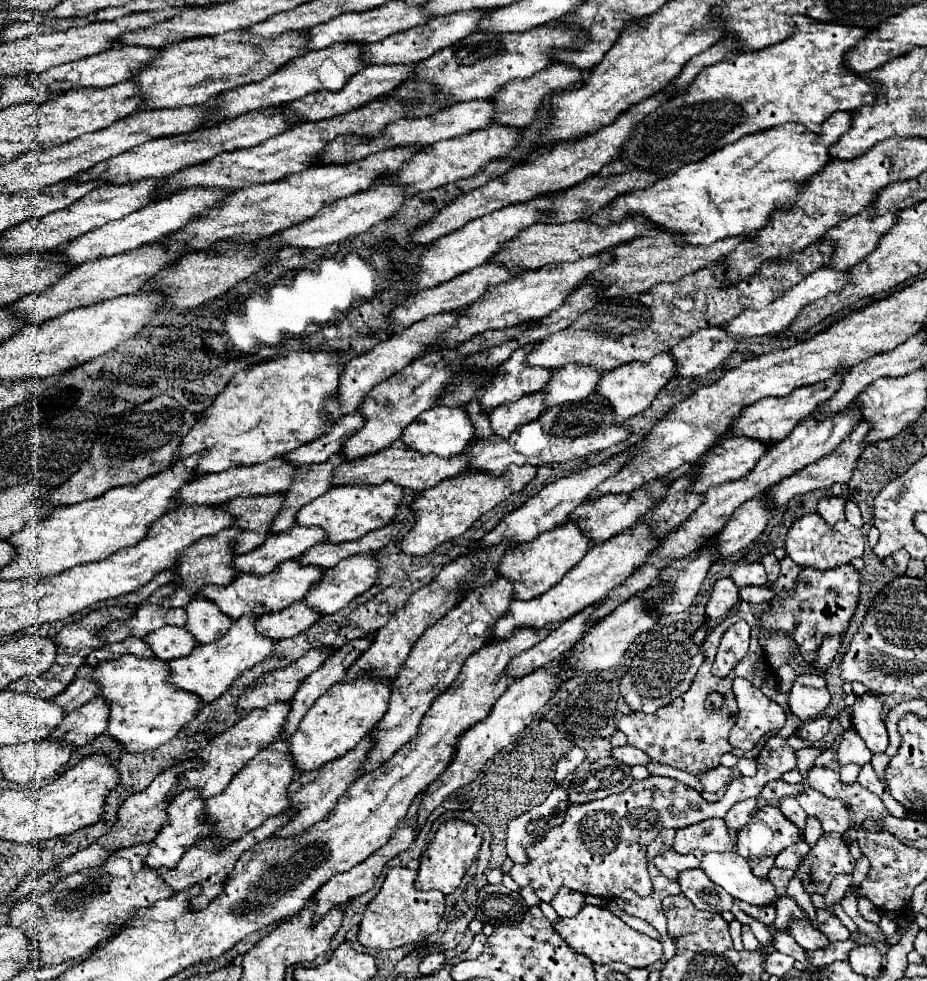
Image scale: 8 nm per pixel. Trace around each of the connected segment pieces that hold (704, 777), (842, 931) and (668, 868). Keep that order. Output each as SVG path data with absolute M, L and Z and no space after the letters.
M721 765L717 769L711 769L707 773L701 773L699 779L701 779L705 791L719 791L721 787L725 787L731 781L731 769Z
M817 909L817 927L823 931L830 942L845 941L851 937L851 933L845 929L845 925L833 915L833 909Z
M671 849L671 851L665 851L665 853L657 855L657 857L653 859L653 863L657 865L657 869L659 869L665 877L669 877L669 879L675 881L681 871L699 867L699 865L701 865L701 857L703 857L701 851L689 851L687 855L679 855L677 851Z

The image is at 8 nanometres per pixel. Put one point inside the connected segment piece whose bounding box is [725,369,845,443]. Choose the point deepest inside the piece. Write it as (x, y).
(772, 419)

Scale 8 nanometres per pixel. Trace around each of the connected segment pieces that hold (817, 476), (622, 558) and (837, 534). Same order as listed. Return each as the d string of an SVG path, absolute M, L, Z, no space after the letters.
M857 423L857 427L853 427L851 435L839 443L839 447L835 447L835 451L831 451L831 455L819 459L819 463L809 463L807 467L803 467L803 471L797 471L795 475L787 477L787 479L781 479L779 483L771 485L771 499L775 499L775 507L781 507L785 505L791 497L795 495L803 495L803 493L809 493L809 491L815 491L815 489L823 489L823 487L831 487L833 483L843 483L843 481L849 481L855 465L857 465L857 459L861 455L861 451L867 447L863 443L865 435L869 433L869 423Z
M639 523L627 531L611 537L609 541L591 547L591 551L587 551L587 555L581 559L581 563L577 563L571 571L567 571L567 575L555 587L551 587L549 591L545 591L543 595L539 595L531 601L511 601L507 613L503 617L499 617L495 621L495 625L491 627L493 641L507 639L515 633L515 629L521 629L521 627L545 629L545 627L557 625L557 623L569 619L571 615L575 615L575 611L583 611L585 607L595 605L597 601L605 599L607 591L611 591L619 583L623 583L637 567L641 567L649 559L651 551L657 545L659 545L659 539L651 537L649 525Z
M813 513L797 519L791 525L791 529L785 535L785 551L801 567L819 567L821 571L825 571L837 565L845 565L855 557L863 557L865 537L861 529L853 527L847 521L837 521L835 525L829 525L817 513Z

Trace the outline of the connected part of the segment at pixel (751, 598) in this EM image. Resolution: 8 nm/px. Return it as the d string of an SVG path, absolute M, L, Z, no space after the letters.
M763 585L763 587L741 587L739 589L739 599L747 601L751 605L769 603L773 599L773 591L767 585Z

